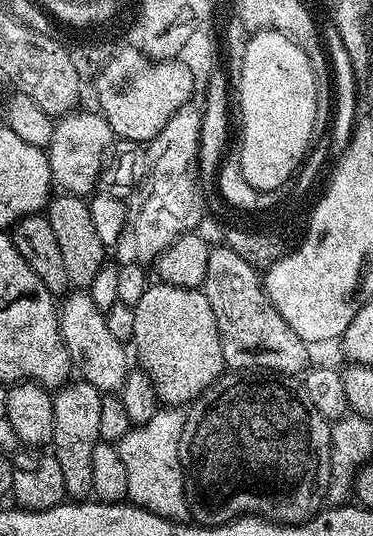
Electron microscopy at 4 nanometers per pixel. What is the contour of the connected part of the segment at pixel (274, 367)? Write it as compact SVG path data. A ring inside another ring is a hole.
M226 244L210 248L210 260L206 262L206 279L202 286L206 299L210 299L210 307L214 307L214 323L218 323L218 335L222 343L224 364L232 371L267 371L272 375L300 375L309 368L306 342L294 335L290 323L278 315L274 303L270 303L268 293L264 290L261 274L246 259L242 259L235 251L230 251Z

